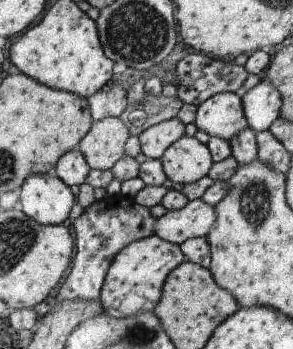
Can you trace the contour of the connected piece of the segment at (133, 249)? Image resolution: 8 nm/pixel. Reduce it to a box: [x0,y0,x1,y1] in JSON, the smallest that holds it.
[100,235,186,319]

